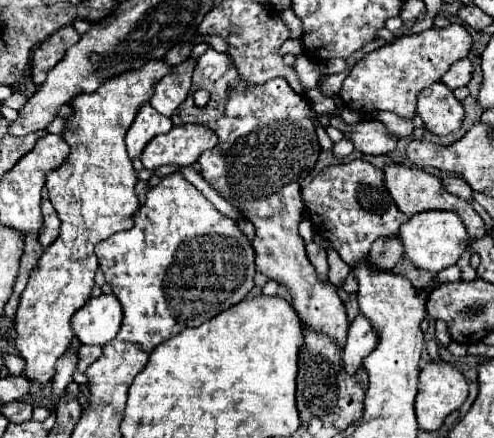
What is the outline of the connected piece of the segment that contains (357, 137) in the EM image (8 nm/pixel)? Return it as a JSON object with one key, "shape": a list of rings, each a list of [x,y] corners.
{"shape":[[[331,118],[331,126],[347,134],[355,150],[363,154],[389,154],[397,146],[397,138],[379,120],[361,120],[355,126],[347,126],[339,118]]]}

